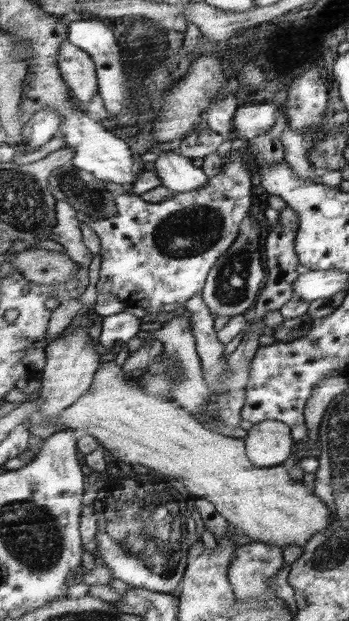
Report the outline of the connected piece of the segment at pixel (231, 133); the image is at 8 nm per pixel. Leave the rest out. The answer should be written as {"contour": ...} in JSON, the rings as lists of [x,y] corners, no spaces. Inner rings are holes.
{"contour":[[[232,94],[229,95],[229,98],[223,98],[221,102],[213,102],[209,108],[207,108],[207,112],[205,113],[205,123],[209,128],[213,131],[216,131],[219,135],[224,137],[224,141],[231,141],[239,148],[247,148],[247,154],[249,156],[248,151],[248,141],[245,139],[238,139],[238,135],[233,127],[233,118],[235,115],[235,111],[241,106],[242,102],[237,101],[236,97]]]}

